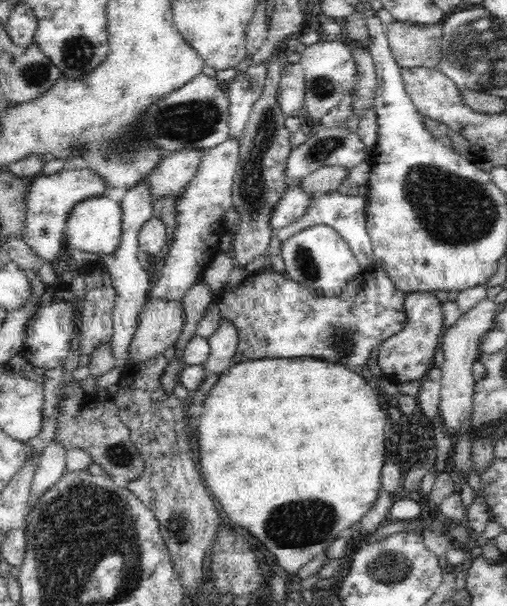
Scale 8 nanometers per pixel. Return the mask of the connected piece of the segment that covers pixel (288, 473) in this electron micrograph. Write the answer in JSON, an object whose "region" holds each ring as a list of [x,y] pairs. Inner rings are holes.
{"region":[[[264,358],[246,360],[231,364],[219,376],[218,381],[208,392],[202,406],[198,421],[198,459],[202,466],[202,478],[207,490],[214,495],[215,501],[226,513],[231,524],[256,537],[260,545],[264,545],[274,557],[276,563],[286,571],[296,575],[308,561],[326,552],[330,544],[344,534],[357,528],[360,519],[372,509],[378,499],[381,489],[382,467],[385,463],[385,437],[387,418],[382,413],[375,389],[368,387],[368,381],[361,375],[360,370],[354,370],[343,365],[327,362],[320,358]]]}

